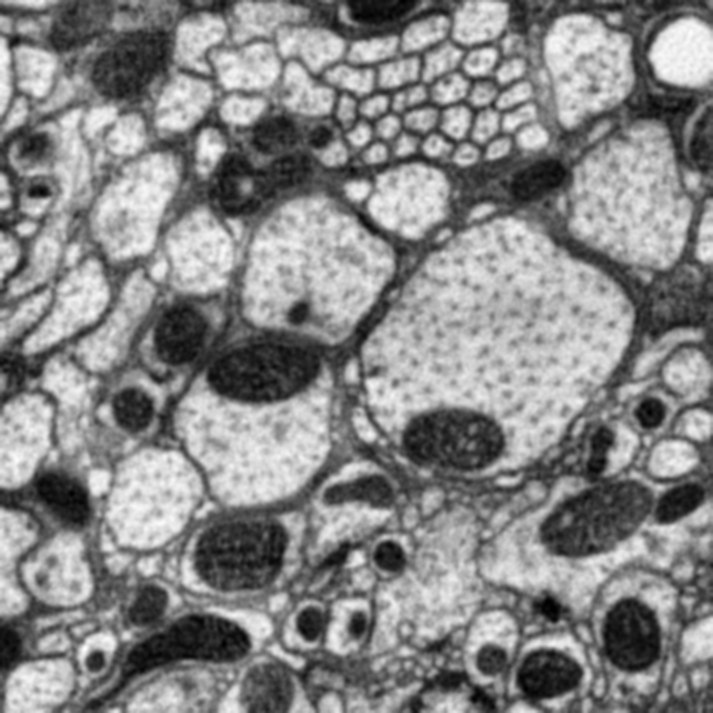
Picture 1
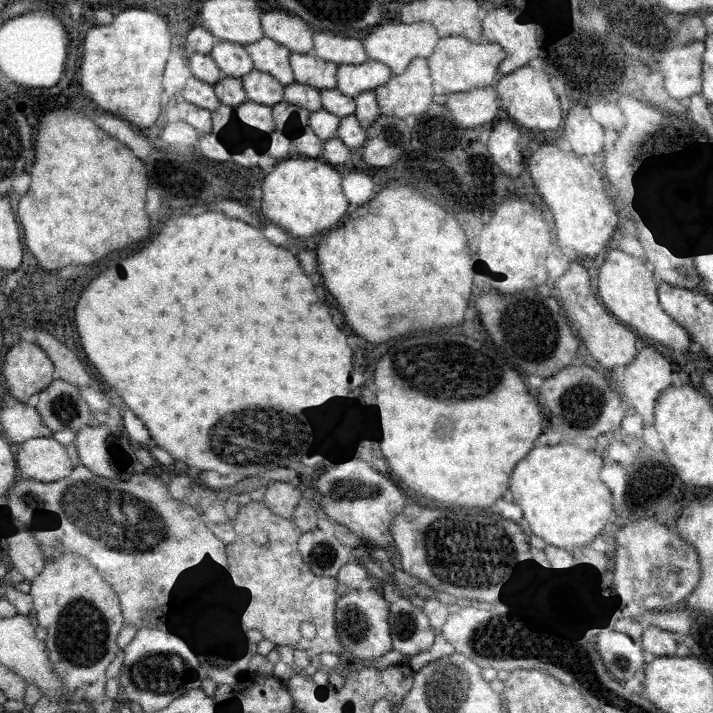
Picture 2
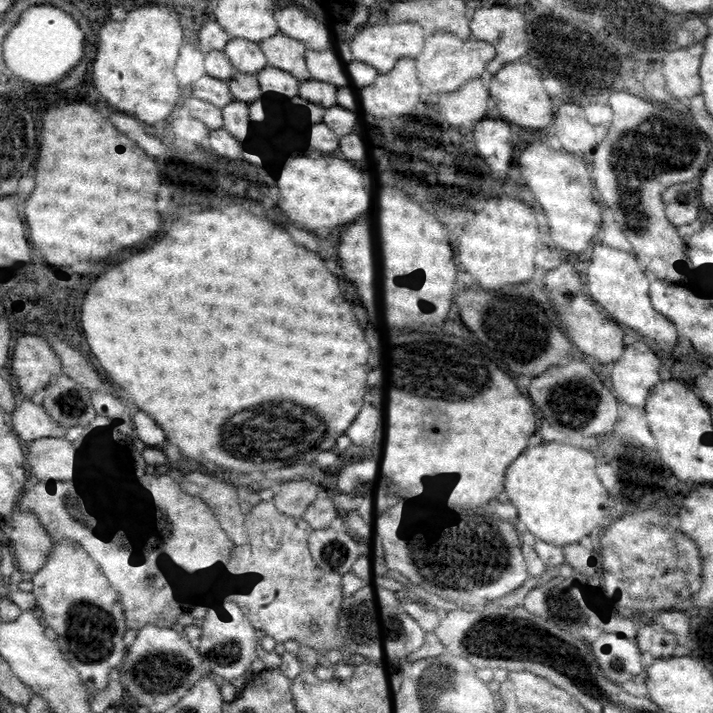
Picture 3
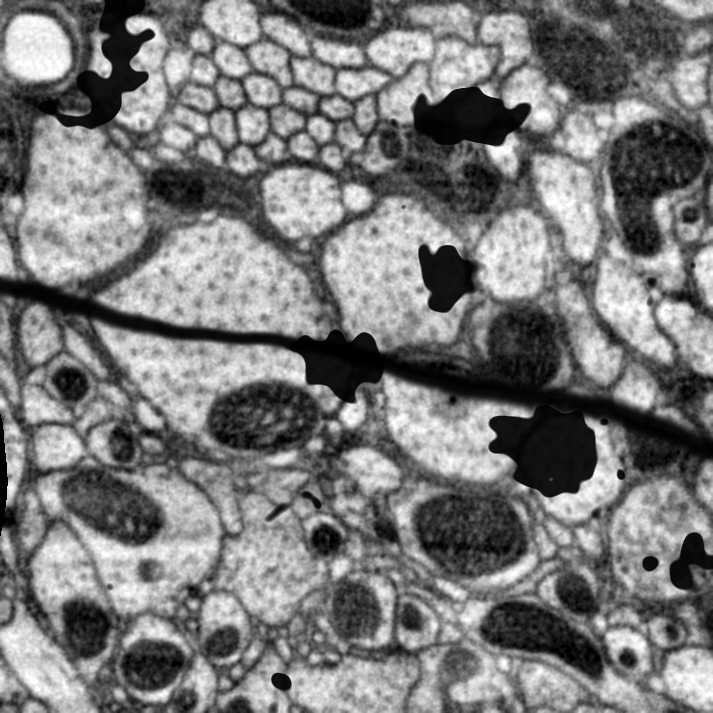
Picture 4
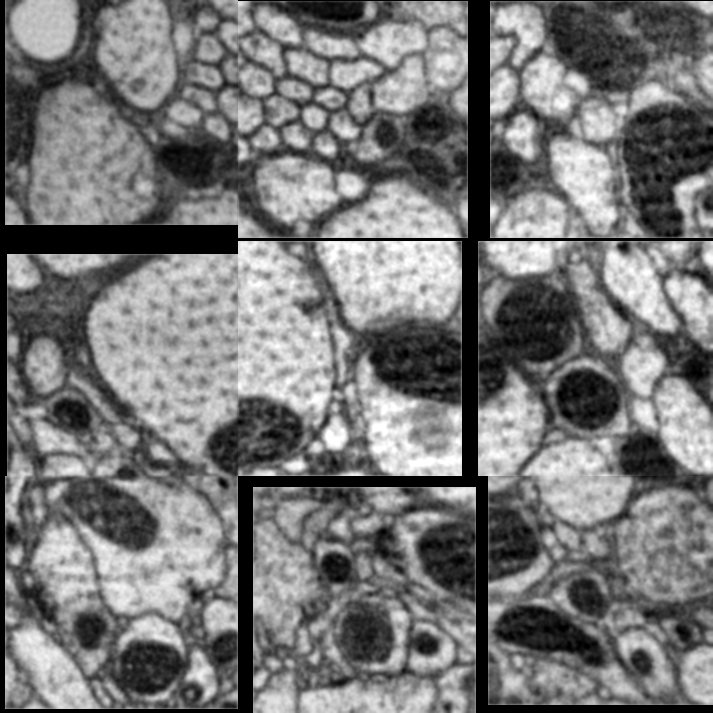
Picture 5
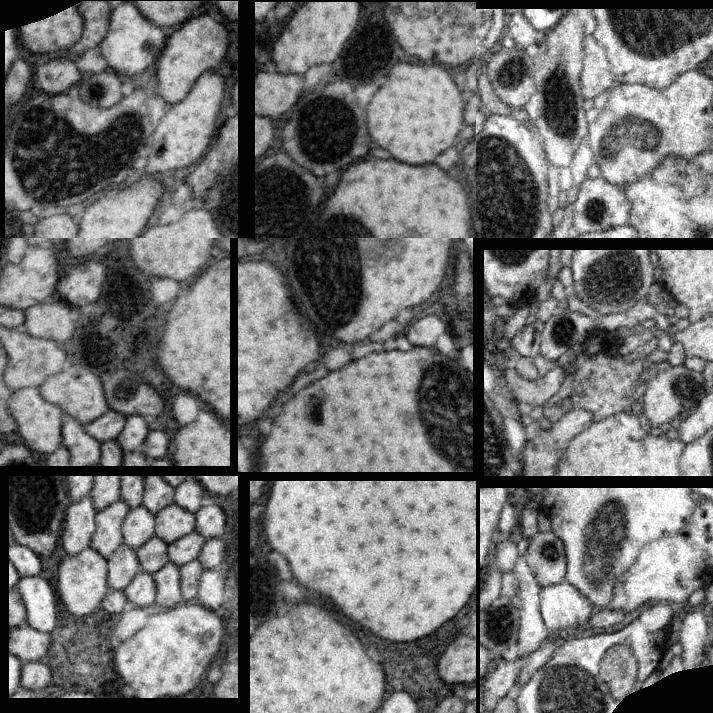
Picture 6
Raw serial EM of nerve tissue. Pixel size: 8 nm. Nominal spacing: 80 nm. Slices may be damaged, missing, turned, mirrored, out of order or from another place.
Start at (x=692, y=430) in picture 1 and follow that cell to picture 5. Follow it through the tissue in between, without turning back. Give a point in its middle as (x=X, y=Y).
(x=49, y=440)

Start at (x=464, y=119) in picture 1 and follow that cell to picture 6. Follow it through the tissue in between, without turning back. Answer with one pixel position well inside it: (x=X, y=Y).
(x=174, y=522)

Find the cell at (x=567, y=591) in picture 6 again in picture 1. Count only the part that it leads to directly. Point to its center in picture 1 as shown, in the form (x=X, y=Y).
(x=668, y=459)

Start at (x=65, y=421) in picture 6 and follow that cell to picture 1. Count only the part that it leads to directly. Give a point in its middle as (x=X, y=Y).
(x=359, y=82)

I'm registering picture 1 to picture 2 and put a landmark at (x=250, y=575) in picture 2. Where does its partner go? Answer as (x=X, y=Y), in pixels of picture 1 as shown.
(x=462, y=575)

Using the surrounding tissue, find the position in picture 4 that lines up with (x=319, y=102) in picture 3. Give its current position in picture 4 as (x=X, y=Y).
(x=302, y=112)

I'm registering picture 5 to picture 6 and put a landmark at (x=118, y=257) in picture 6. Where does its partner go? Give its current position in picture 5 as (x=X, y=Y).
(x=537, y=174)

